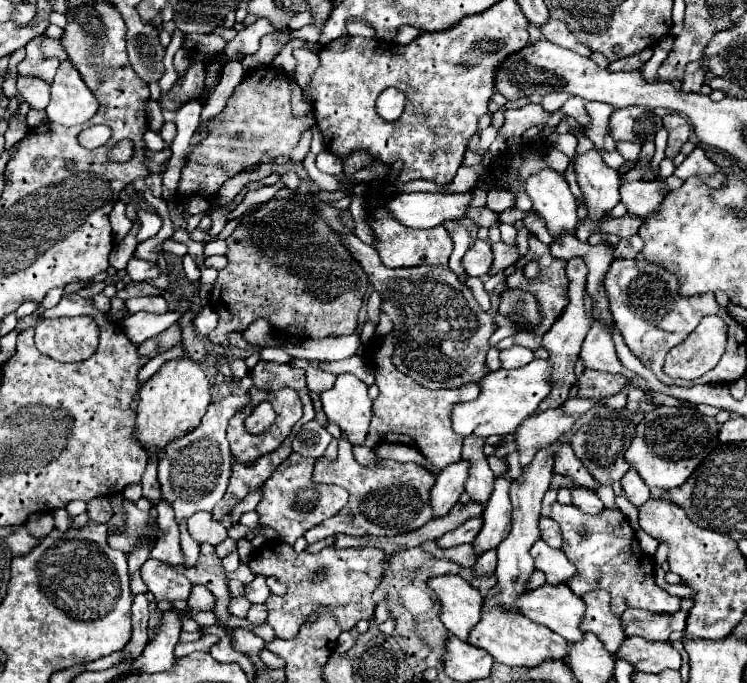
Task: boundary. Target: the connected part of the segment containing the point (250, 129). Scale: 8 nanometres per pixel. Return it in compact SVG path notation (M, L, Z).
M265 66L253 70L235 88L225 110L209 120L209 136L193 148L189 164L181 170L179 198L191 198L195 194L209 198L225 180L239 174L243 168L261 162L289 162L289 152L297 146L301 134L315 124L313 114L295 118L291 114L291 92L295 82L285 72Z

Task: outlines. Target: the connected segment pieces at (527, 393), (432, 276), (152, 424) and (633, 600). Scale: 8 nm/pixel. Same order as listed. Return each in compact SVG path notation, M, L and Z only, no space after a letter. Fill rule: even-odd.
M537 358L517 370L499 368L495 372L489 372L487 378L479 382L479 398L469 402L459 402L453 406L451 410L453 430L461 436L479 436L479 438L487 438L493 434L497 436L513 434L519 428L519 424L525 418L529 418L537 410L541 400L549 394L551 390L549 374L551 374L549 360L537 360Z
M341 234L341 238L343 238L343 244L347 246L347 250L351 250L351 256L363 266L363 270L367 272L367 276L369 276L369 282L373 284L373 288L381 294L381 310L391 318L391 322L393 322L393 332L397 334L397 338L395 338L395 354L393 354L393 362L395 362L395 368L399 370L399 372L403 372L403 374L407 374L407 376L411 376L415 382L419 382L421 386L425 386L425 388L431 388L431 390L437 390L437 388L459 388L459 386L463 386L463 384L467 384L467 382L479 382L489 370L487 370L487 366L485 366L485 354L487 354L487 350L489 350L489 338L491 338L491 334L493 334L493 330L495 330L495 324L493 324L493 314L491 312L483 312L481 310L481 306L477 304L477 300L475 300L475 296L473 296L473 292L465 286L465 284L461 284L459 282L459 278L451 272L451 268L449 266L415 266L415 268L387 268L387 266L383 266L383 262L379 260L379 256L377 256L377 250L373 248L373 246L369 246L369 244L363 244L355 234Z
M191 358L171 360L161 366L157 374L153 374L139 390L139 406L133 438L141 444L141 448L149 456L163 456L163 450L175 438L183 438L183 434L195 430L201 424L201 418L211 404L209 394L209 378Z
M555 502L551 506L551 518L561 526L561 532L563 532L561 550L565 552L565 556L577 568L577 574L567 580L569 588L577 596L581 596L581 594L585 594L589 590L597 590L597 588L607 590L611 594L611 610L613 610L615 616L621 616L627 608L643 608L643 610L657 612L657 614L671 614L671 612L677 612L681 608L681 598L679 596L671 596L669 592L665 592L663 588L659 588L655 584L655 560L641 552L639 542L635 538L635 530L629 526L625 514L619 508L605 508L601 514L591 516L591 514L583 514L575 506L563 506L563 504ZM581 528L587 530L585 538L581 538L581 534L579 534Z

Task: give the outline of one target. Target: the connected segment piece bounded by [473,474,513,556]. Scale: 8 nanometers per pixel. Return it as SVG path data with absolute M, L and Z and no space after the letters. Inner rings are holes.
M505 474L495 480L495 490L491 500L487 502L487 508L483 512L483 528L473 540L475 556L481 556L483 552L499 546L503 538L507 538L511 530L511 500L509 500L509 486L513 480L509 480Z

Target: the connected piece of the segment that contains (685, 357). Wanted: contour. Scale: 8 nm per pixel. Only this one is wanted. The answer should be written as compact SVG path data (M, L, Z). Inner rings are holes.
M705 316L687 336L687 342L675 346L667 358L663 372L669 378L695 380L713 370L727 346L727 326L719 316Z

